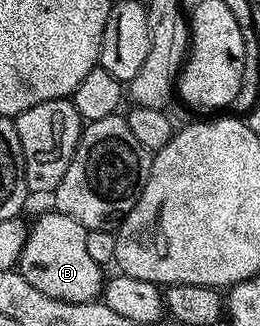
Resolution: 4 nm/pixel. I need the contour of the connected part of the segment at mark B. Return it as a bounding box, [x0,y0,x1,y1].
[19,212,103,302]

